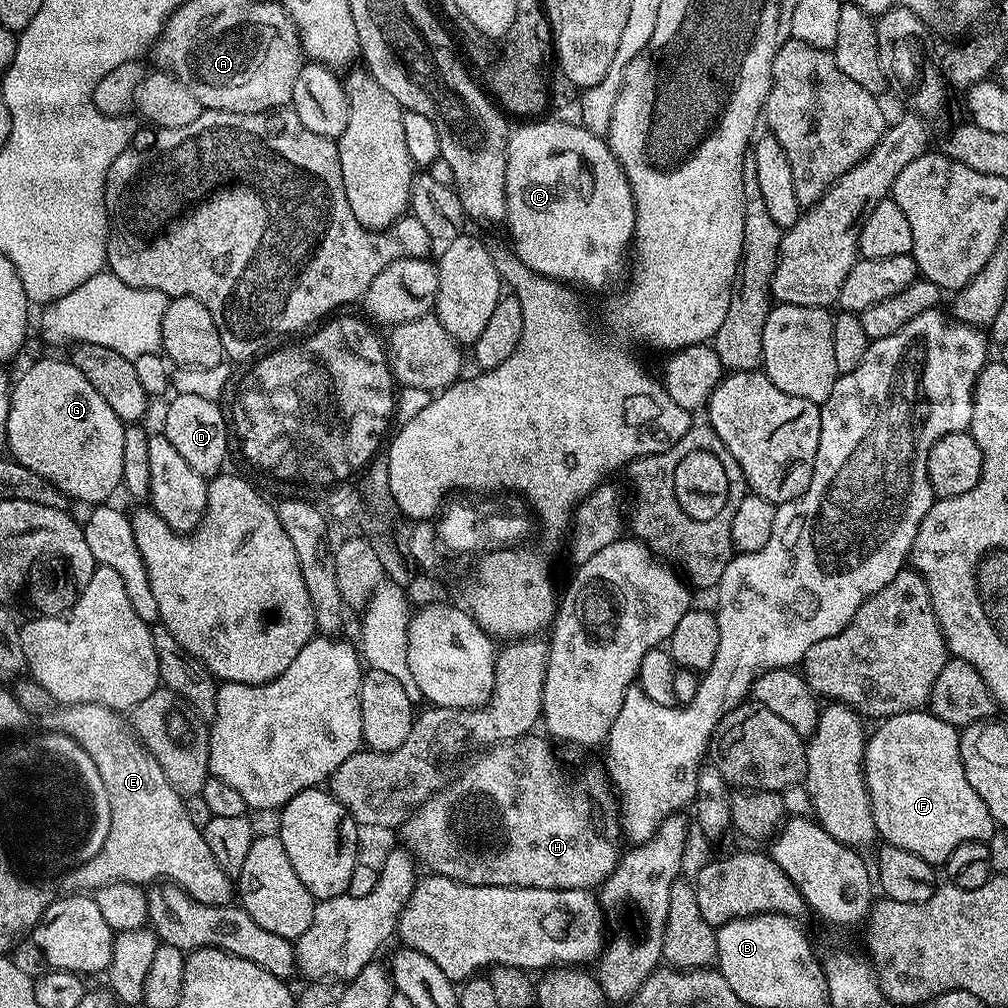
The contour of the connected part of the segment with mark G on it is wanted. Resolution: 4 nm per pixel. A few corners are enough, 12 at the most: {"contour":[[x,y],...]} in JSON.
{"contour":[[67,359],[10,391],[6,448],[69,501],[111,501],[126,424]]}

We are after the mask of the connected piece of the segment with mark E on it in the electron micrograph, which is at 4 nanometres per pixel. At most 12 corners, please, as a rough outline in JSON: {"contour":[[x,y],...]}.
{"contour":[[97,704],[38,721],[90,754],[110,798],[102,850],[68,890],[163,878],[227,905],[184,797],[129,721]]}

